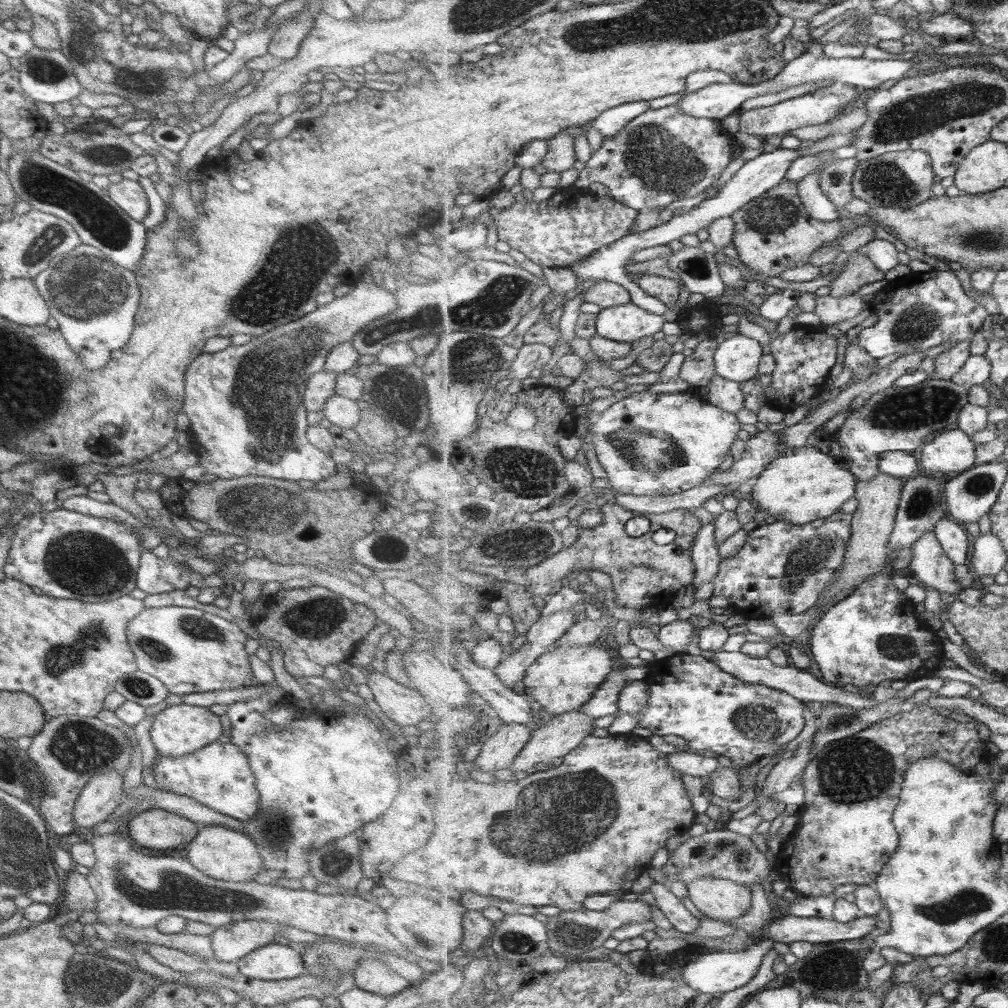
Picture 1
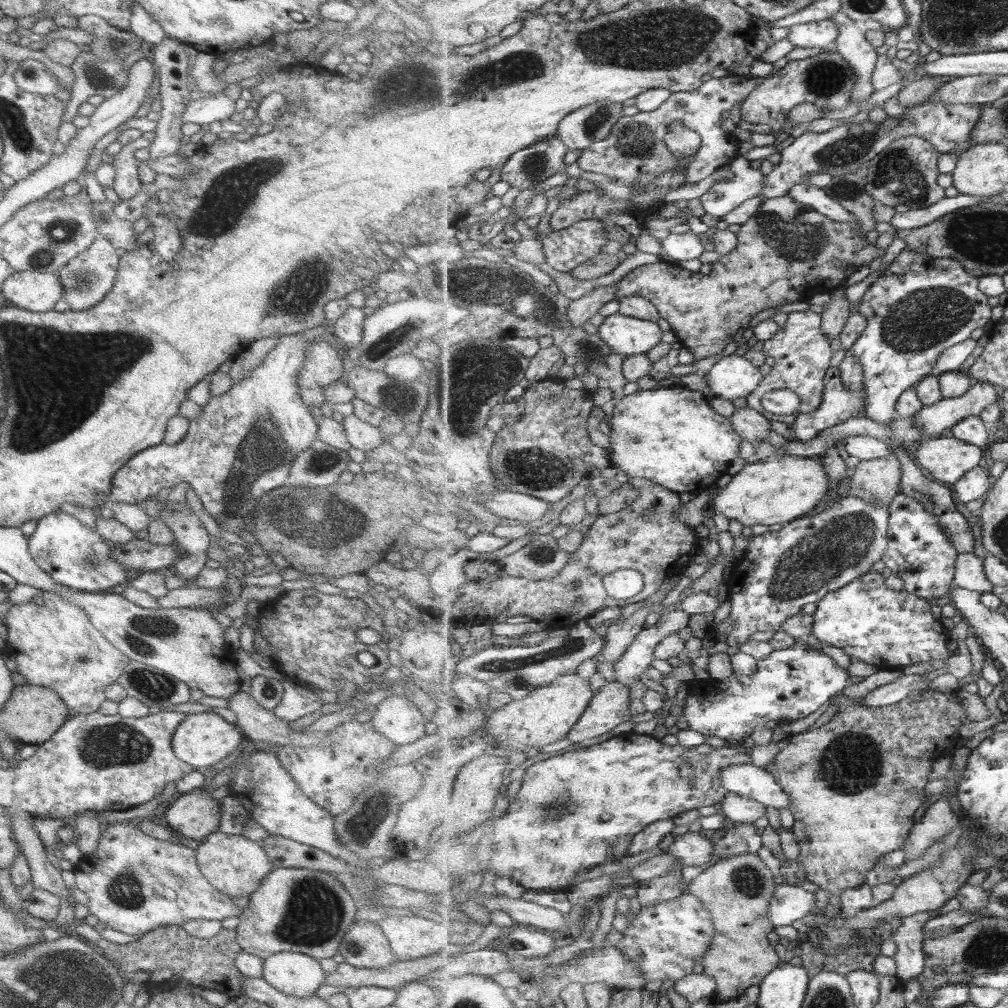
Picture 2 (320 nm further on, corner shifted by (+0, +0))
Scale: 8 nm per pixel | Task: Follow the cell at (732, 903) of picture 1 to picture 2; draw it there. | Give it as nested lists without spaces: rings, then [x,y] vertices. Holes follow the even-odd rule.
[[[756,853],[722,859],[690,882],[687,892],[699,897],[714,916],[717,939],[701,964],[703,972],[717,981],[714,996],[721,996],[720,1000],[739,998],[737,980],[739,994],[745,994],[749,986],[760,986],[763,979],[782,964],[772,940],[768,938],[769,933],[775,931],[768,914],[777,887],[773,870],[767,868]]]

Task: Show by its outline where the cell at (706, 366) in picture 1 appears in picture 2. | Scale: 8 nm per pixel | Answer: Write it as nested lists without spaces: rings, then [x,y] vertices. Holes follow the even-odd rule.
[[[788,194],[781,196],[779,198],[766,198],[765,202],[761,205],[759,212],[756,213],[753,218],[750,218],[744,225],[740,227],[738,233],[738,245],[733,252],[726,255],[719,256],[719,259],[713,264],[711,272],[708,275],[703,275],[701,272],[691,272],[679,266],[679,264],[673,262],[665,262],[664,260],[659,260],[656,263],[649,263],[640,266],[639,269],[632,270],[626,277],[621,279],[616,286],[616,298],[627,297],[627,296],[637,296],[641,295],[643,298],[648,298],[655,306],[658,308],[662,318],[667,321],[671,326],[671,332],[677,337],[679,342],[688,349],[688,351],[694,356],[695,361],[703,360],[712,356],[717,356],[721,354],[727,344],[733,341],[736,337],[748,329],[752,330],[755,324],[762,319],[764,316],[769,317],[772,312],[775,312],[783,304],[808,300],[813,298],[813,294],[817,293],[830,293],[835,291],[838,287],[845,285],[845,280],[857,272],[861,266],[867,266],[871,264],[873,260],[877,260],[883,254],[885,254],[885,249],[879,248],[874,244],[871,244],[867,240],[867,235],[863,236],[862,226],[860,224],[852,225],[848,222],[839,222],[838,220],[833,220],[821,212],[817,212],[813,207],[808,204],[803,204],[802,202],[797,202],[793,200]]]

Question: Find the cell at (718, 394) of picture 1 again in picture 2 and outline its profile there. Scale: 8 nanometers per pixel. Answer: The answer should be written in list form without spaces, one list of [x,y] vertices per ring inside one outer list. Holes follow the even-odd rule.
[[[749,405],[745,408],[735,408],[730,419],[734,429],[753,446],[761,440],[767,440],[771,432],[771,419],[764,415],[763,410],[755,410]]]

